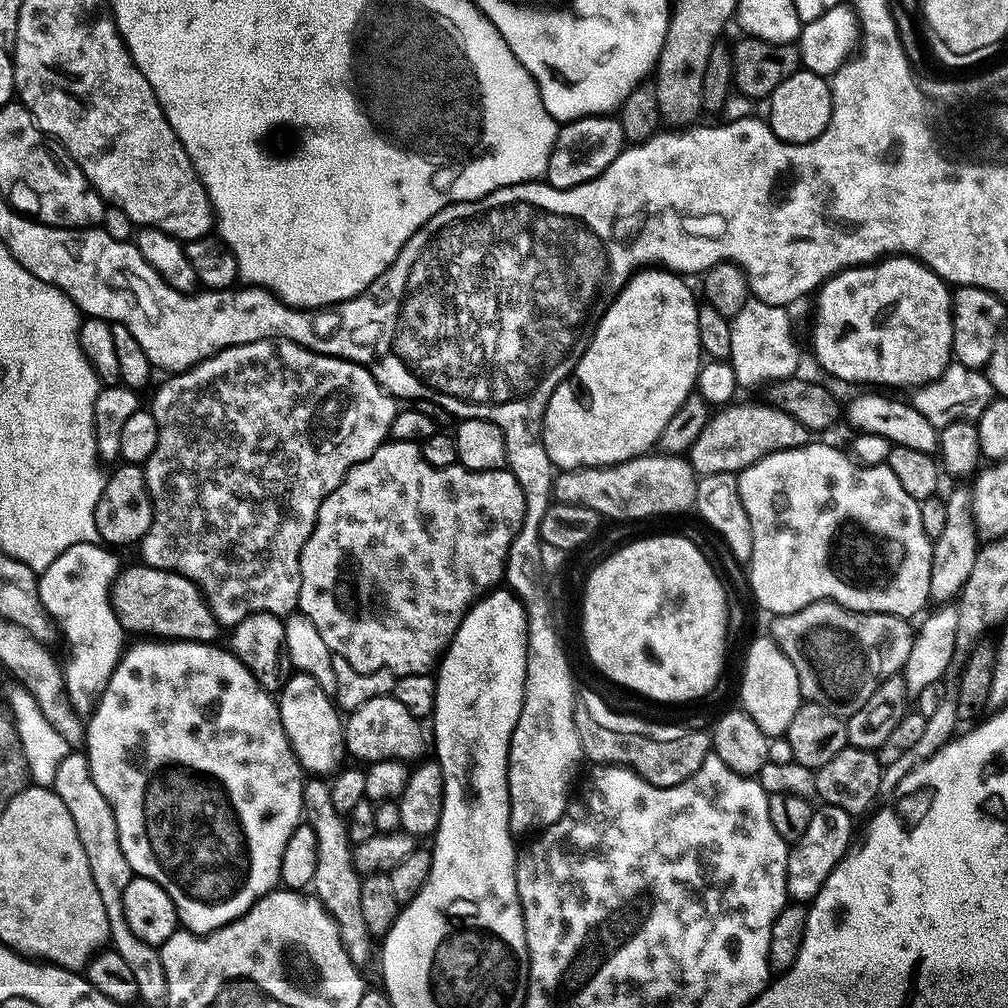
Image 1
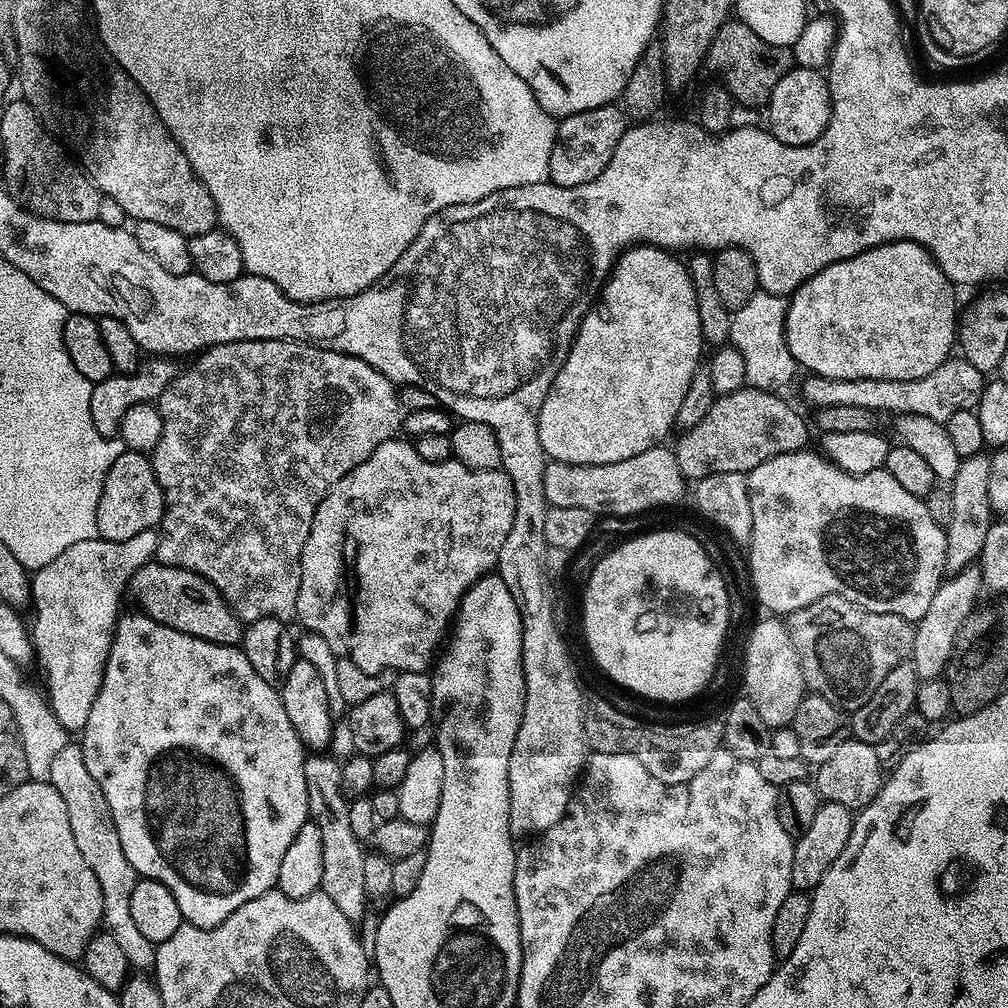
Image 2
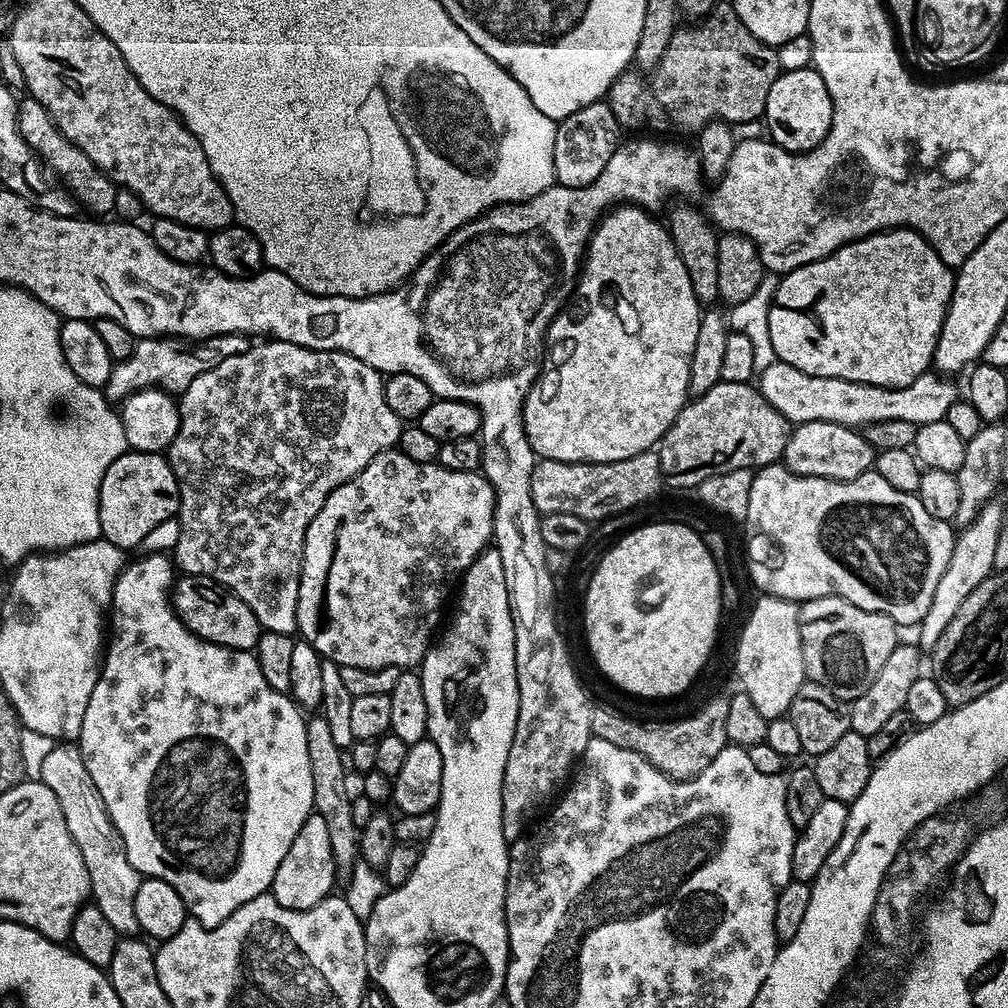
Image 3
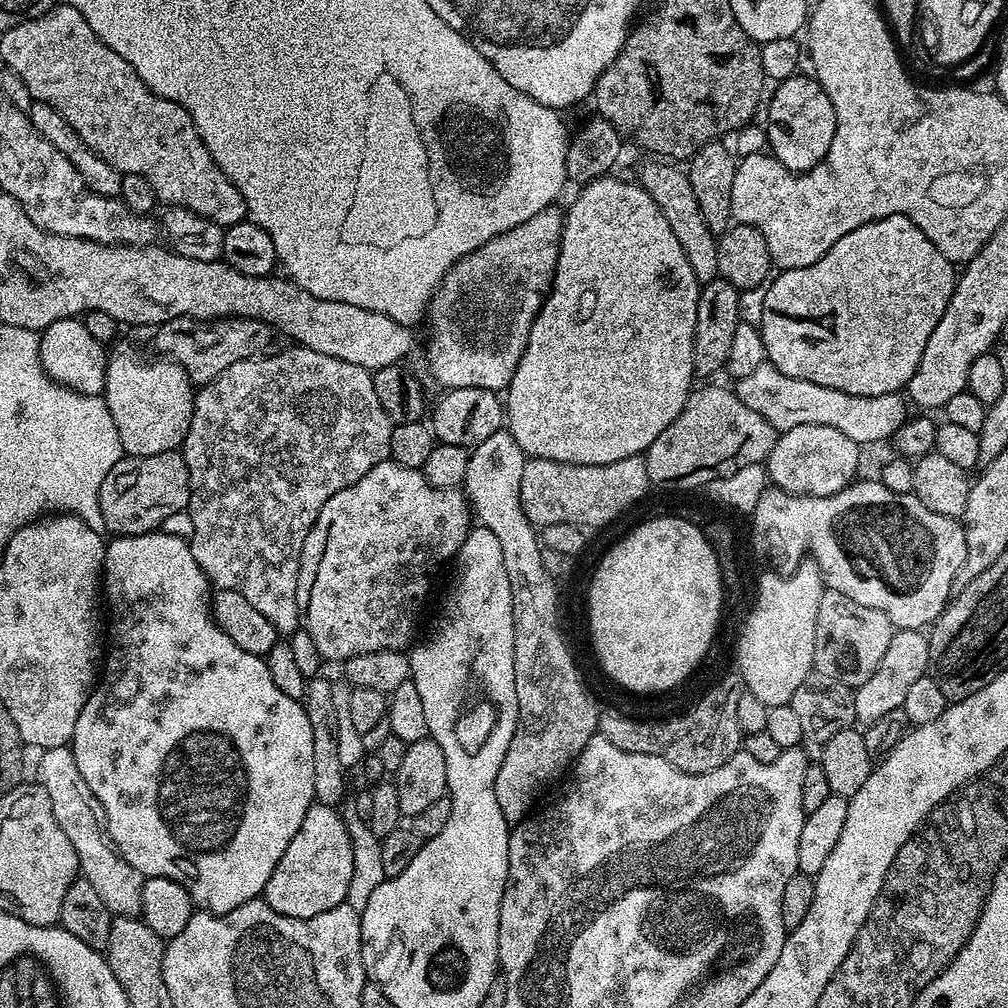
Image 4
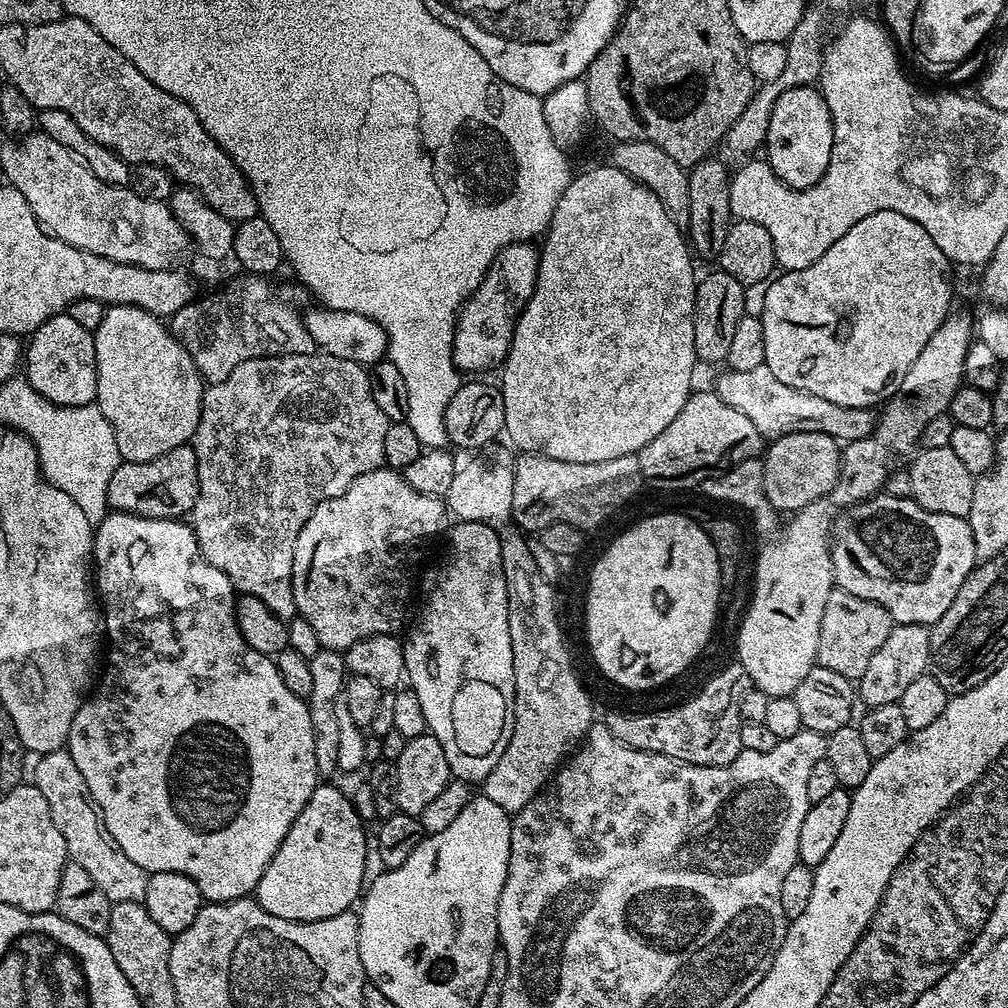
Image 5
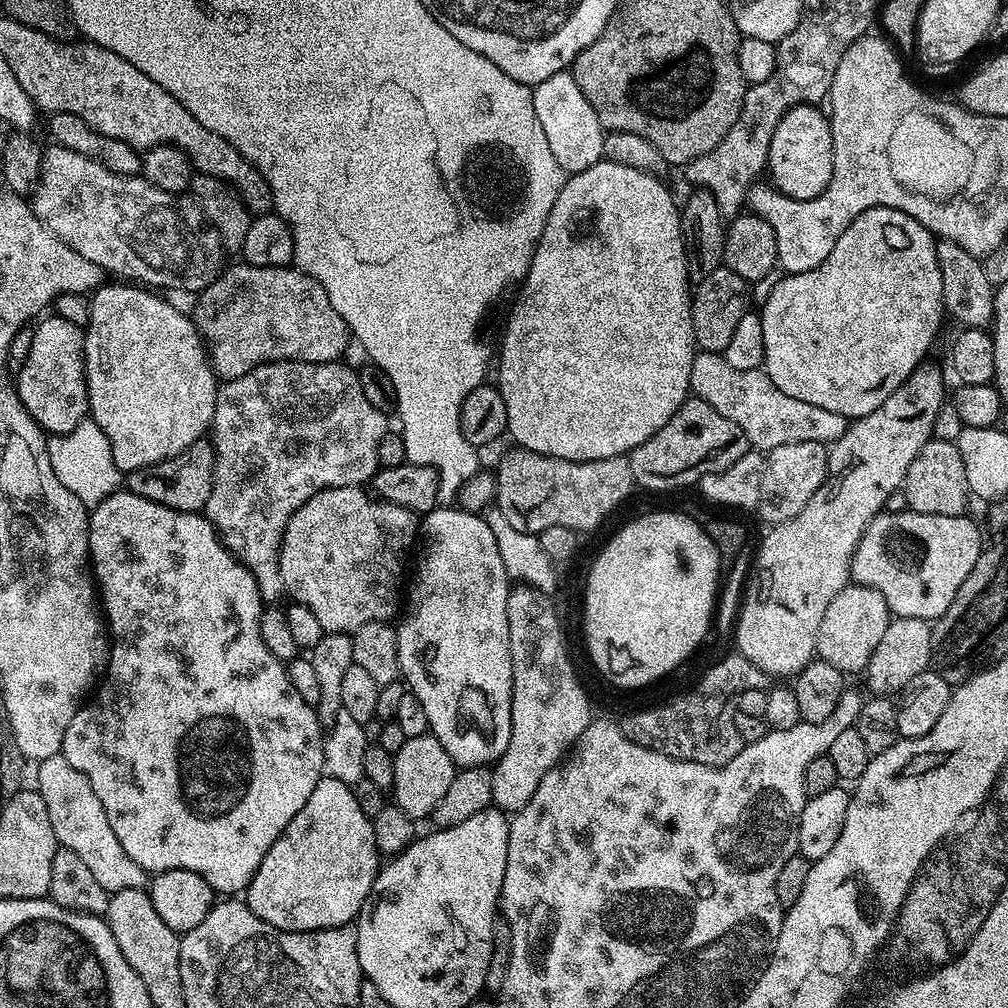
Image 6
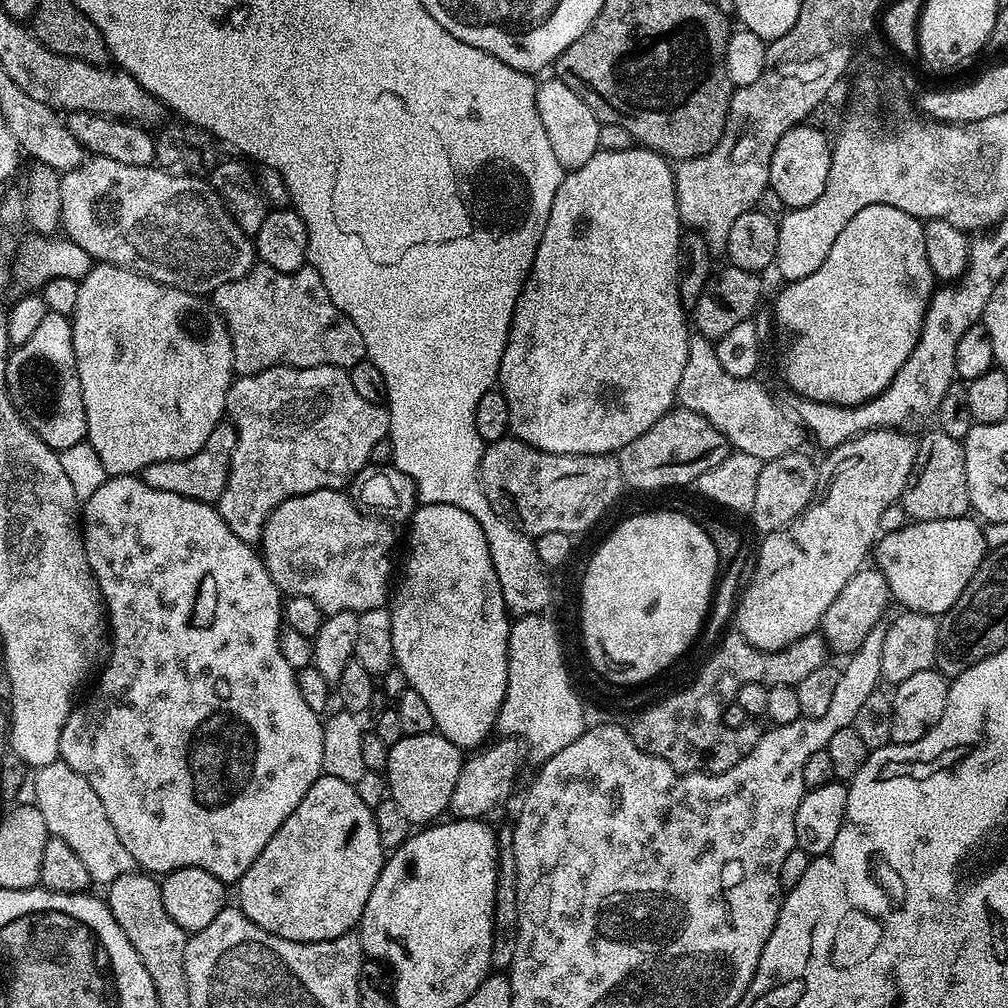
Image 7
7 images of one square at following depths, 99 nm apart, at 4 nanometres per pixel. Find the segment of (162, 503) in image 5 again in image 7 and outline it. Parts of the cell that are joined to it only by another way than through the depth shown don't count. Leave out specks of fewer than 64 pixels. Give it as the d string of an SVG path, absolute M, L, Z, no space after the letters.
M221 422L206 438L206 446L198 450L198 454L190 454L190 458L167 460L166 462L150 462L138 475L146 482L146 486L154 486L154 490L166 490L166 494L182 494L182 498L197 500L203 504L215 505L220 499L222 490L226 490L226 478L230 474L230 458L234 454L236 431L230 422Z

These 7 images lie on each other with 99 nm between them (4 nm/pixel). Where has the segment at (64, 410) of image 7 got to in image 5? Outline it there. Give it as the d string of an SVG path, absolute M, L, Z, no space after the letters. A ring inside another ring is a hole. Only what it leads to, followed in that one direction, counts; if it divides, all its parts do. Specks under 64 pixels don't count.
M67 314L52 316L31 333L26 344L26 366L28 384L42 398L63 408L86 406L93 403L98 390L96 373L96 338L93 333L74 322ZM29 340L32 340L29 342Z

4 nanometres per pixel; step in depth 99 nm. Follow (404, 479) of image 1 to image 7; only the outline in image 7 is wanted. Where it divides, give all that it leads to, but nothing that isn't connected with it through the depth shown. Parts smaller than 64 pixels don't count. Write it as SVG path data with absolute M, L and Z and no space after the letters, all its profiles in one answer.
M323 488L322 490L314 490L310 494L291 496L289 500L282 502L275 508L270 514L270 518L266 518L264 532L260 536L259 547L262 549L262 559L266 570L270 574L270 578L276 583L276 587L280 589L285 597L301 596L302 598L310 598L310 602L314 602L314 606L318 606L318 610L322 610L330 616L339 612L354 612L359 614L366 610L385 607L386 601L389 599L390 584L388 588L388 579L392 576L392 547L396 544L396 536L392 533L392 528L393 525L389 521L381 520L360 511L347 491L335 488Z

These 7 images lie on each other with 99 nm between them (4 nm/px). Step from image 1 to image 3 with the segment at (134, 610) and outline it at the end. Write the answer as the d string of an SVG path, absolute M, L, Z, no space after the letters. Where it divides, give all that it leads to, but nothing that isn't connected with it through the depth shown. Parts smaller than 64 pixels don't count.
M184 574L173 583L170 599L176 617L198 638L207 640L210 644L220 644L223 648L233 648L236 652L252 652L255 649L262 631L258 618L254 618L254 610L250 610L250 606L246 606L246 602L242 602L242 598L238 598L230 589L223 588L213 580L205 580L202 576Z

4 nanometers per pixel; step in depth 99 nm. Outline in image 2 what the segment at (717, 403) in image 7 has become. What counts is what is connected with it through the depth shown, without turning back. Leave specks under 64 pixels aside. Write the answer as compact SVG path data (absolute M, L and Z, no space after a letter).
M950 358L938 366L938 370L933 370L931 374L926 374L926 378L914 378L913 380L879 380L878 378L858 378L857 380L835 380L825 376L805 375L804 385L800 392L804 395L804 400L808 404L813 404L813 409L819 410L830 406L858 406L859 408L869 408L875 412L885 414L922 414L922 418L934 418L941 422L950 418L957 410L975 410L978 402L982 398L982 390L986 383L985 373L974 370L970 362L962 358Z

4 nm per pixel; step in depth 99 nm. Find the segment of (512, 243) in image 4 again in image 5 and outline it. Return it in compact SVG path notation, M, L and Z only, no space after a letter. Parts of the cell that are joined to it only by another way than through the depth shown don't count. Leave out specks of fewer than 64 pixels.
M535 243L511 244L497 254L476 295L469 299L456 322L454 355L461 373L480 374L483 368L503 365L512 345L516 320L536 289L539 269L540 254Z

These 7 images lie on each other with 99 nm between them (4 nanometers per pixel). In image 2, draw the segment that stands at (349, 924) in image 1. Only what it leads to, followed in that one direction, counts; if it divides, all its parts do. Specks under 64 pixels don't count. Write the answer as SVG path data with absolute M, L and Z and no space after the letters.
M308 754L304 758L304 773L306 774L306 798L308 799L308 814L310 822L318 826L322 834L322 882L320 891L346 914L346 918L359 922L364 911L370 908L366 894L366 885L362 883L362 862L366 855L365 845L354 835L350 826L349 797L345 796L340 786L342 774L341 761L328 754Z

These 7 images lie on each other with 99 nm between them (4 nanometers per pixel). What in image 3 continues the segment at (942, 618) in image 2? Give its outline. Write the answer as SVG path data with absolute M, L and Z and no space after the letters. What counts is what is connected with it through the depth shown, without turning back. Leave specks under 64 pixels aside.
M990 502L974 518L974 522L963 525L956 536L956 545L950 554L950 562L946 566L946 571L942 578L938 578L938 587L934 589L934 598L930 598L930 610L920 619L918 631L920 631L920 640L918 644L921 649L931 650L942 638L942 630L950 626L954 614L958 614L958 606L966 598L970 598L971 592L979 584L992 575L996 568L994 562L994 550L998 550L998 534L1002 530L1002 522L1006 518L1006 512L997 502Z

